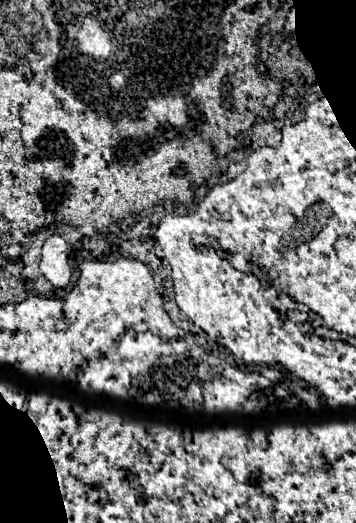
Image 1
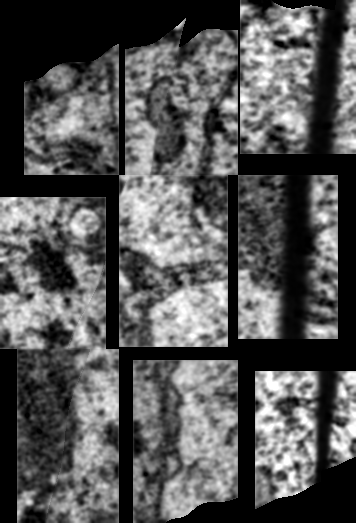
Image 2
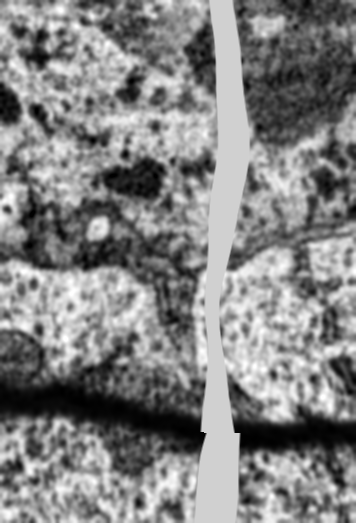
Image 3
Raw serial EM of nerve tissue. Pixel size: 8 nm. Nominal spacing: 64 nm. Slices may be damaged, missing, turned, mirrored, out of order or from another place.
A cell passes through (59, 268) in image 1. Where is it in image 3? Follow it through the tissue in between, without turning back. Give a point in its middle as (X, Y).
(98, 228)

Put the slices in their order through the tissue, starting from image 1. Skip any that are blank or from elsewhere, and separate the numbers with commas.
1, 2, 3

